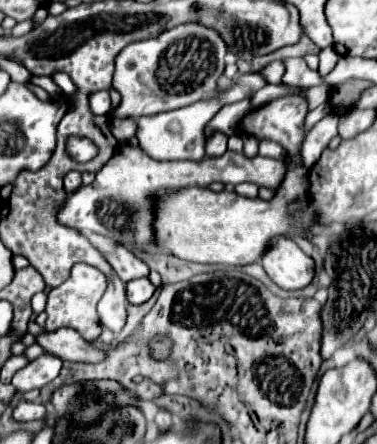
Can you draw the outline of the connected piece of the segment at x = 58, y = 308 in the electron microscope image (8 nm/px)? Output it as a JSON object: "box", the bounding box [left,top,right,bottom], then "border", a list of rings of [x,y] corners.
{"box":[44,263,106,341],"border":[[[86,263],[74,265],[70,277],[60,287],[51,289],[47,295],[45,307],[47,320],[44,327],[50,325],[50,329],[56,331],[56,329],[68,325],[68,327],[76,329],[86,341],[98,339],[98,335],[102,333],[102,325],[96,315],[96,303],[104,291],[106,291],[106,275],[100,269],[94,269],[92,265],[86,265]]]}

